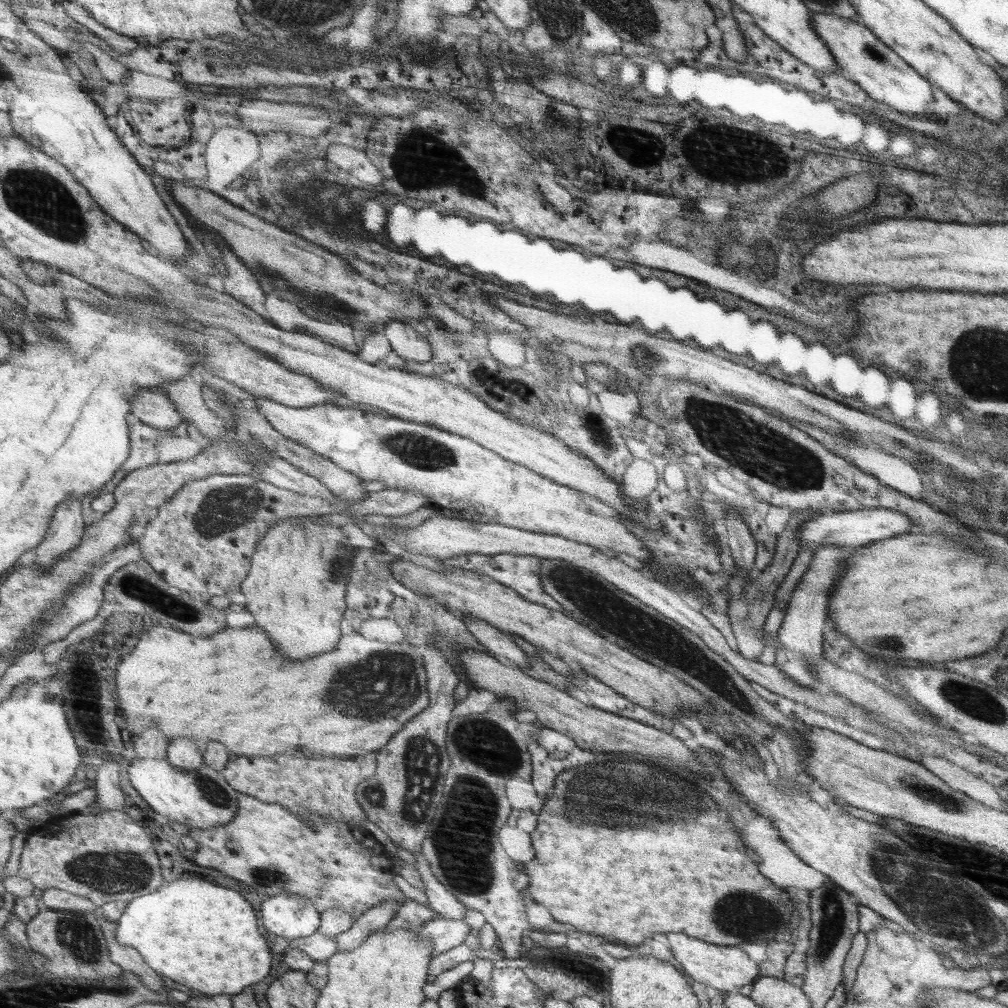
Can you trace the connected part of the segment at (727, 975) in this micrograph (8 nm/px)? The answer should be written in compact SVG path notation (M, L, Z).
M670 932L667 934L667 938L670 950L680 963L681 969L688 972L696 982L730 993L750 984L758 974L758 963L748 957L748 954L740 947L710 944L682 932Z

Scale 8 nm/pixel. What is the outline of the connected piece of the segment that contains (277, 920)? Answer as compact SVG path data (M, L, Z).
M286 892L262 903L260 919L268 933L291 942L314 935L319 930L322 914L306 896Z

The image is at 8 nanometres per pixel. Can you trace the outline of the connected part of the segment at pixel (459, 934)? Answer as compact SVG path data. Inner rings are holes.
M435 917L420 926L419 933L424 940L432 940L435 945L434 955L440 955L466 941L471 928L465 920Z

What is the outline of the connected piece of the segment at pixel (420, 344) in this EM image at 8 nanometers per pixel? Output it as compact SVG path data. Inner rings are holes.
M390 321L386 323L382 333L388 338L392 351L406 361L423 363L434 358L434 350L431 348L430 342L403 321Z

